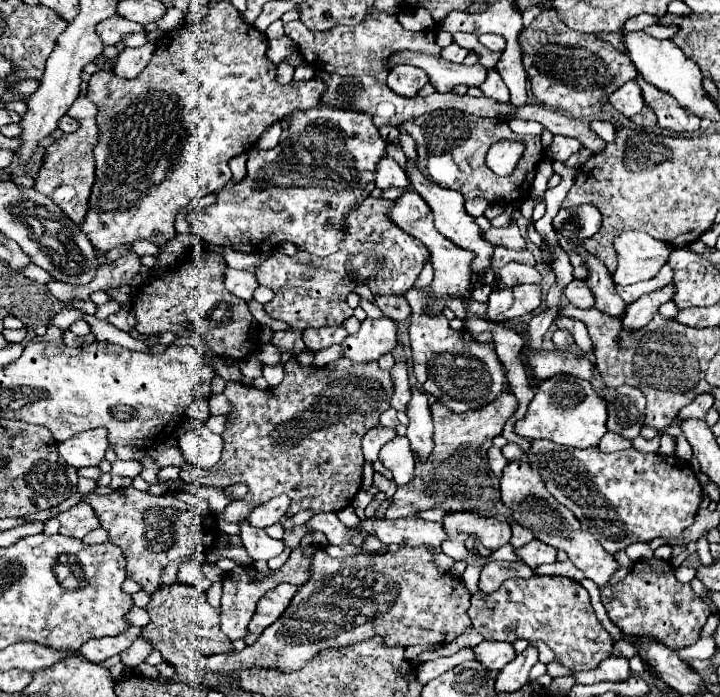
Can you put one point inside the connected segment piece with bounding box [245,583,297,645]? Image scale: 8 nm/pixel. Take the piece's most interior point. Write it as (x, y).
(274, 602)

